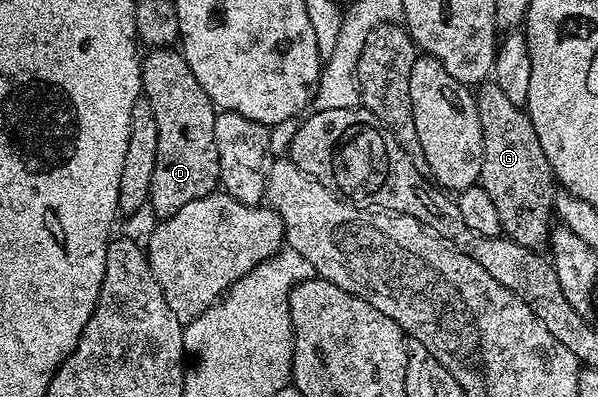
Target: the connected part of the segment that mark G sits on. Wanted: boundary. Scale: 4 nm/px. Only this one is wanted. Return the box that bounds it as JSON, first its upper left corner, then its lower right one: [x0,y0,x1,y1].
[475,80,558,248]

